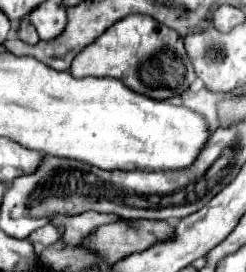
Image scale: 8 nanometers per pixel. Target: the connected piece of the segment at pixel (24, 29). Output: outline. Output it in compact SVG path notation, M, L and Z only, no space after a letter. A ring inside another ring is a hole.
M20 20L18 24L18 30L16 30L16 36L28 44L36 44L40 38L38 38L38 32L36 28L28 22L28 20Z

